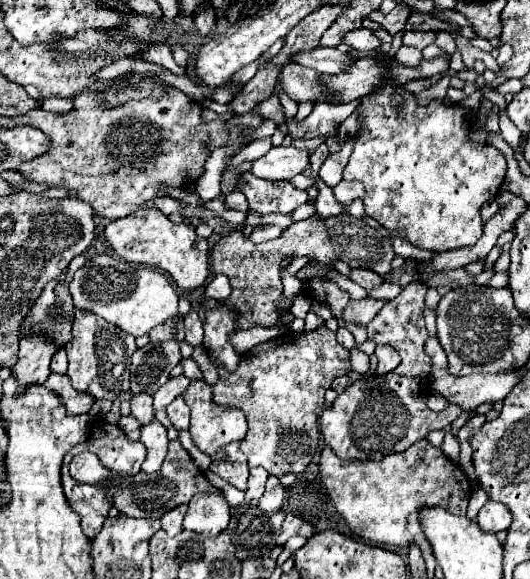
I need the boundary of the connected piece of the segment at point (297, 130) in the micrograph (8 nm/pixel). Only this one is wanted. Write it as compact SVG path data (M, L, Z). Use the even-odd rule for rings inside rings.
M357 100L349 102L349 104L343 104L343 106L317 104L313 108L313 112L301 124L295 124L295 120L289 122L289 134L293 138L329 138L329 136L337 136L337 130L341 126L341 122L353 114L355 106L357 106Z

